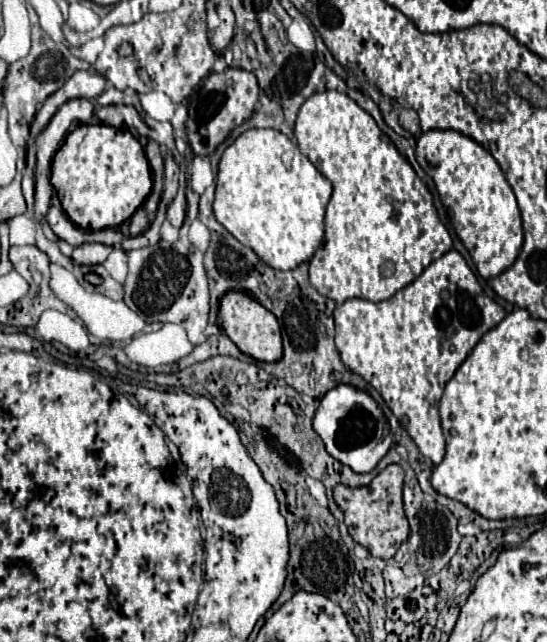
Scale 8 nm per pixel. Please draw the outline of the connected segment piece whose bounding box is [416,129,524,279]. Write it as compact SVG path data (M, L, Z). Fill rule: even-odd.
M430 129L416 143L416 161L434 179L442 203L452 209L452 227L484 279L490 279L512 261L522 249L522 219L516 197L498 161L474 139L452 129Z

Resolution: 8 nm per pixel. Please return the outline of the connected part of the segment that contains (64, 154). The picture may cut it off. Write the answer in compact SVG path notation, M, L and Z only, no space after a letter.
M84 123L68 133L52 161L50 181L72 223L88 231L118 227L132 217L152 189L150 165L142 145L132 133L118 133L104 123Z

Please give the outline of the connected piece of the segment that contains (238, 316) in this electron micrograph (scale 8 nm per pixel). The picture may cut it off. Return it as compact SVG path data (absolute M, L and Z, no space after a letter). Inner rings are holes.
M228 291L220 299L218 319L220 319L220 325L226 331L226 335L236 343L236 347L242 353L246 353L258 361L276 361L282 357L280 325L276 321L276 317L268 309L264 309L252 295L242 293L242 291Z

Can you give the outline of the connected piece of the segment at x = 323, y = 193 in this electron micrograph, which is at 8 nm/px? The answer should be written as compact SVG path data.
M248 129L226 147L218 163L214 217L242 245L250 247L266 265L288 271L310 261L324 239L324 209L332 195L332 183L300 153L300 149L276 129Z

